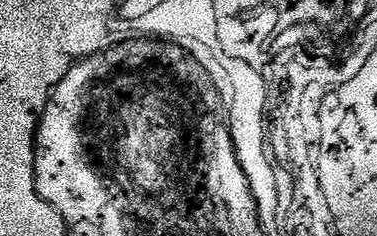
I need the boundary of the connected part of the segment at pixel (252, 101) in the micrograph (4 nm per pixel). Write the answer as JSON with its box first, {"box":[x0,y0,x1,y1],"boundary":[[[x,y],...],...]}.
{"box":[216,74,281,212],"boundary":[[[232,74],[229,78],[221,80],[216,87],[225,105],[231,106],[228,108],[230,137],[234,140],[238,161],[250,183],[252,201],[258,208],[258,212],[280,212],[281,208],[274,208],[274,180],[260,152],[260,100],[264,96],[264,90],[260,90],[258,76],[256,74]]]}

